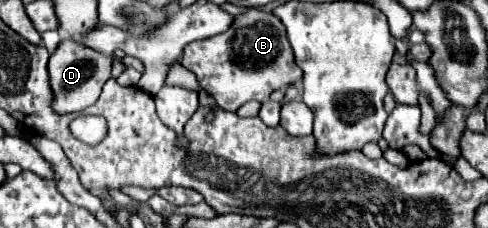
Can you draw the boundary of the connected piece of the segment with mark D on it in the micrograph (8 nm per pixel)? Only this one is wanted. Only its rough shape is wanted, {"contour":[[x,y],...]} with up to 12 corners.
{"contour":[[65,39],[49,57],[57,115],[93,105],[111,57]]}

